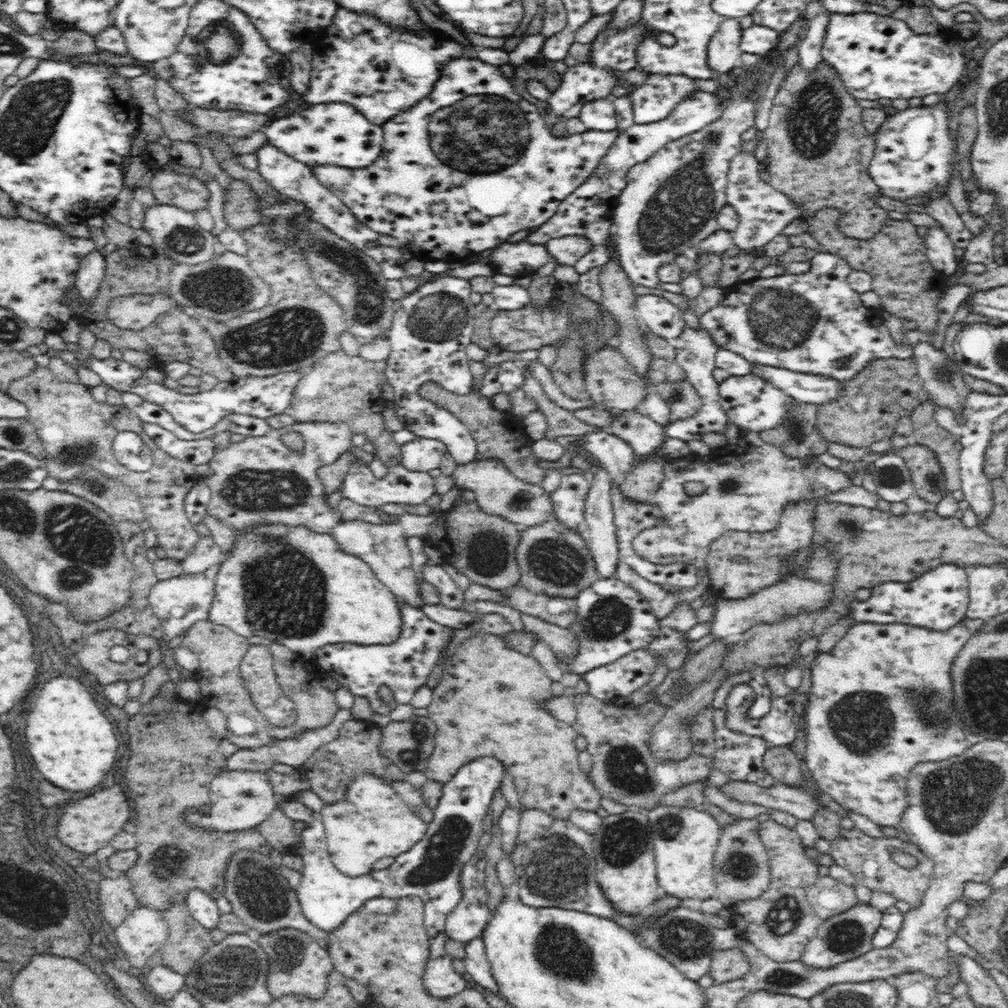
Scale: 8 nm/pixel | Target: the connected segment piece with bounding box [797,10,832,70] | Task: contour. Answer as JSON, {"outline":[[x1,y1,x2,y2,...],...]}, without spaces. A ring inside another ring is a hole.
{"outline":[[822,10,816,18,809,20,809,26,797,43,798,63,804,70,812,70,822,62,822,41,824,40,830,16,832,16,830,11]]}

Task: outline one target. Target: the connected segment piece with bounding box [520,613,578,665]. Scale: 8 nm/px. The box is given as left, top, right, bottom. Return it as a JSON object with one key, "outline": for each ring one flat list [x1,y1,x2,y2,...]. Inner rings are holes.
{"outline":[[524,613,520,615,526,631,534,633,540,641,550,645,562,664,567,665,578,650,578,641,569,629,546,622]]}

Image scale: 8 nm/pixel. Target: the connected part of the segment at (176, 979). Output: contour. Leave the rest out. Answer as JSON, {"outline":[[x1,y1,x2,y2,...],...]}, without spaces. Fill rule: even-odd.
{"outline":[[153,965,147,969,147,980,144,981,150,992,158,994,164,1000,172,998,185,988,185,975,164,965]]}

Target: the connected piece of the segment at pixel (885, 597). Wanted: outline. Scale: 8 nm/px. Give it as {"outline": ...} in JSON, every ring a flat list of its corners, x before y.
{"outline":[[945,564,931,568,910,582,888,581,871,588,871,595,864,601,854,600,848,604,848,617,854,623,871,622,878,624,906,623,929,630,949,630,965,618,969,603,969,590,966,571,960,565]]}

